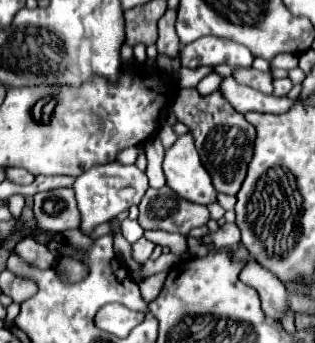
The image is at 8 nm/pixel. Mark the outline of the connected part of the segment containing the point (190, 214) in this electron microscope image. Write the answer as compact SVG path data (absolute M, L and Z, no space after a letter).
M167 185L161 189L149 187L143 201L139 203L137 221L145 231L161 229L187 235L191 229L209 221L209 211L205 205L179 197Z

